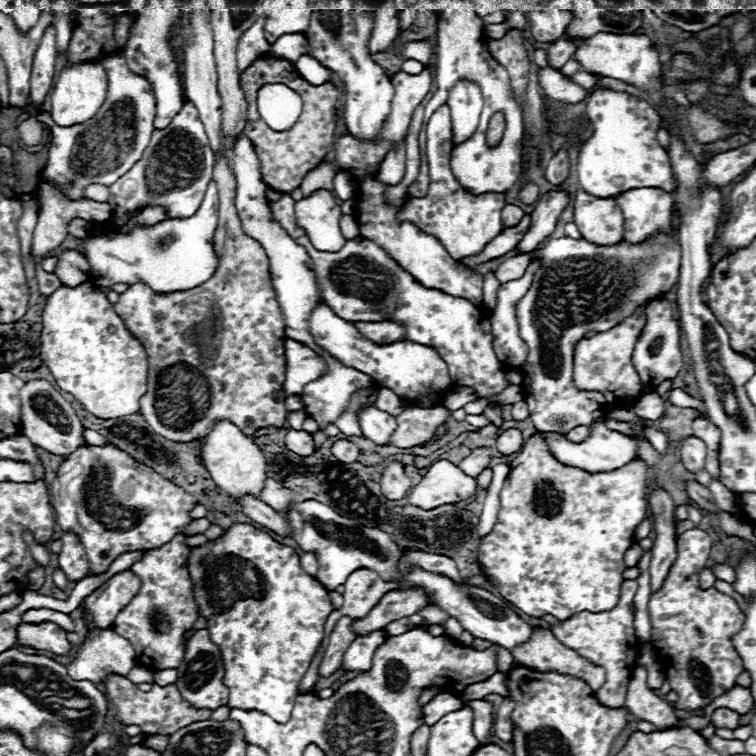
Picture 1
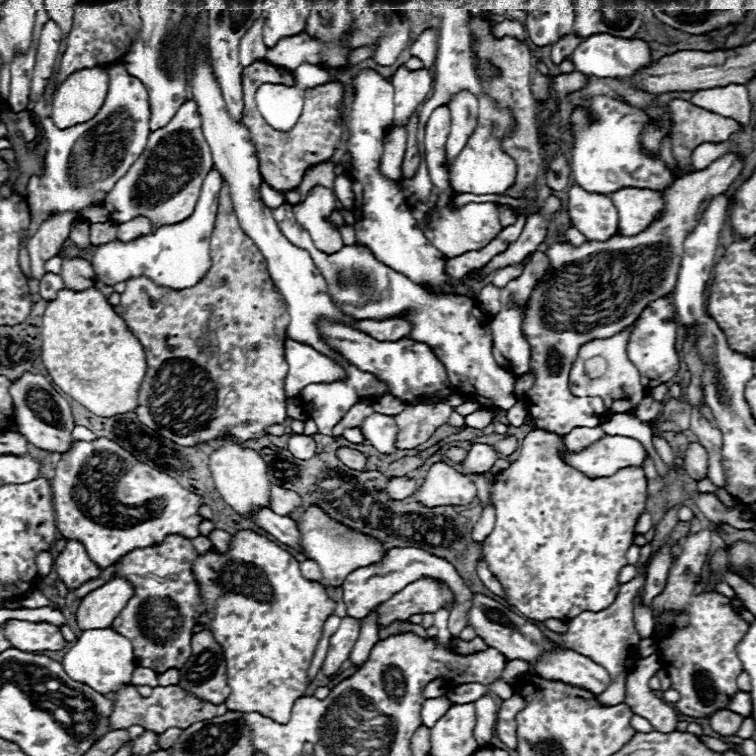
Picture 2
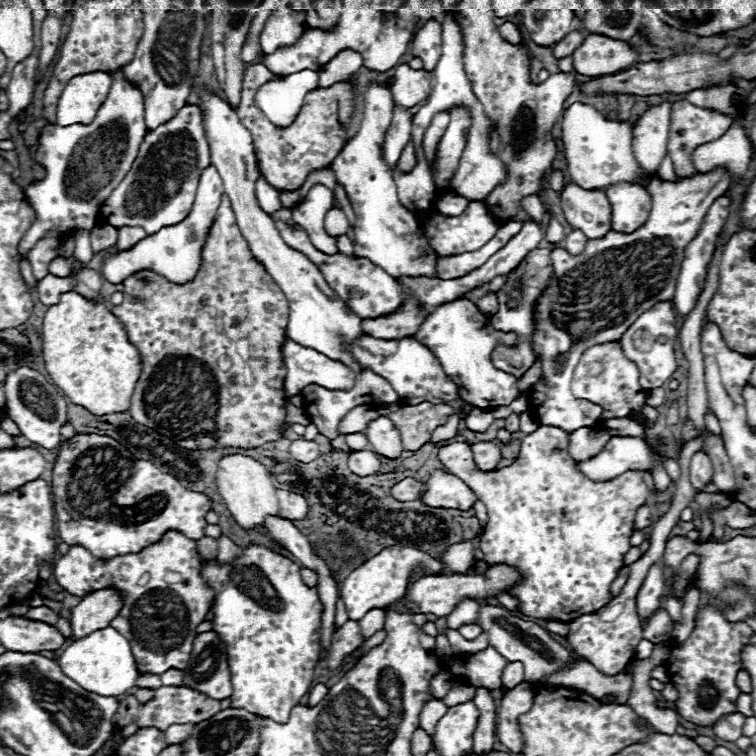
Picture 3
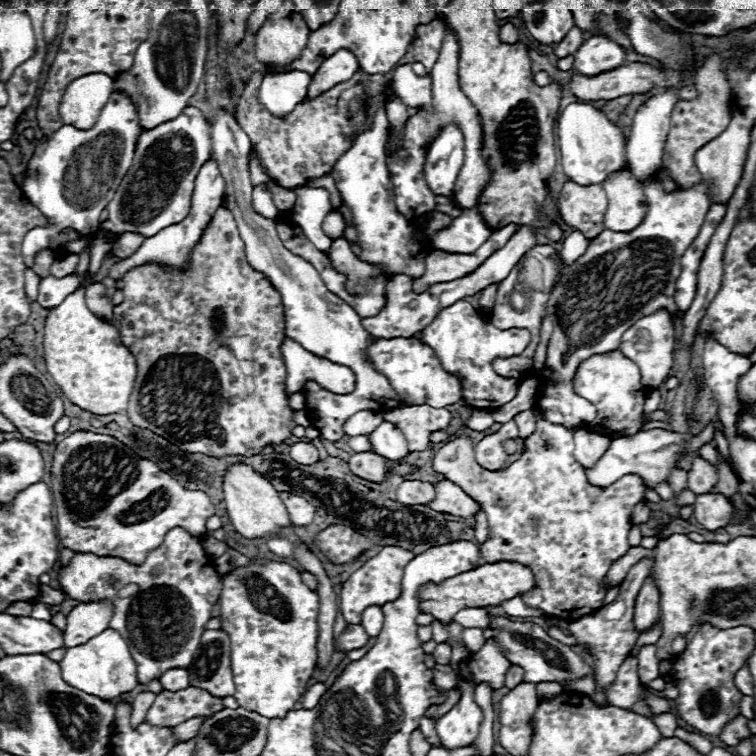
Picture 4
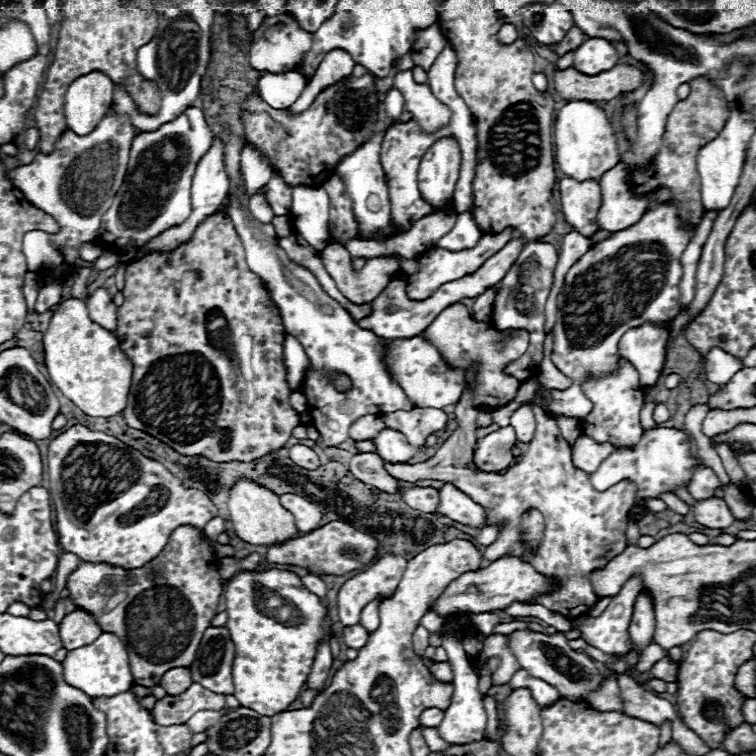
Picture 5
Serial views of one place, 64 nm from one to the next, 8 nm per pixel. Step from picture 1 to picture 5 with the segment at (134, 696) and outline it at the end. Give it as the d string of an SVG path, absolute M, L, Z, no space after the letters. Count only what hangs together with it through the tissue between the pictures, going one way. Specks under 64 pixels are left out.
M192 684L180 696L166 696L156 702L152 708L152 716L162 726L184 724L190 720L194 712L200 710L220 710L226 706L226 696L218 696L214 692L206 692L200 684Z

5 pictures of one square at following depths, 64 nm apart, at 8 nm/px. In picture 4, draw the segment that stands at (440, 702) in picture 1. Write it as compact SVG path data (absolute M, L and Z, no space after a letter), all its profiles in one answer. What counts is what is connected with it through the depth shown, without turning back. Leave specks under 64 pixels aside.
M422 718L422 720L420 720L420 726L418 726L418 728L420 728L420 730L422 730L422 734L426 736L426 740L428 740L428 742L430 742L430 744L436 748L436 746L440 746L440 744L438 744L438 736L436 736L436 728L434 728L434 724L436 724L434 720Z

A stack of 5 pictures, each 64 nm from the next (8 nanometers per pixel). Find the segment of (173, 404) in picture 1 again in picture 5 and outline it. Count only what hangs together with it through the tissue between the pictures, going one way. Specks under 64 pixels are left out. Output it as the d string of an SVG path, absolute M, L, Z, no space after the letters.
M216 212L214 216L208 216L202 224L198 224L192 238L188 242L180 244L178 248L174 248L174 252L168 252L168 254L152 252L150 256L144 256L142 260L130 264L126 268L126 288L122 292L124 292L126 300L118 308L116 336L118 336L122 352L126 352L126 358L134 366L130 396L128 396L126 408L122 410L122 416L124 416L126 424L130 424L130 428L150 432L150 436L162 440L166 446L174 448L182 456L202 456L202 458L208 458L208 460L214 460L214 462L258 460L258 458L262 458L270 452L276 452L278 448L282 448L290 440L292 430L300 424L300 416L288 404L288 398L290 398L292 390L286 384L286 368L284 368L284 354L282 354L282 344L284 344L284 336L286 336L284 324L282 324L280 312L278 312L270 292L266 290L266 284L254 272L248 270L246 260L244 260L242 242L240 242L240 238L234 230L234 224L232 224L232 220L228 218L226 212Z

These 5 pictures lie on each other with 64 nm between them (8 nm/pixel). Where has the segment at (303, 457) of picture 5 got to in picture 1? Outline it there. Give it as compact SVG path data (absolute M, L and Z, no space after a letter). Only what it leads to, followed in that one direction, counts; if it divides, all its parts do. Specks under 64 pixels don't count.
M288 430L284 442L286 442L286 448L292 450L294 454L298 454L298 456L312 456L312 454L316 452L314 438L312 438L312 434L308 434L308 432Z

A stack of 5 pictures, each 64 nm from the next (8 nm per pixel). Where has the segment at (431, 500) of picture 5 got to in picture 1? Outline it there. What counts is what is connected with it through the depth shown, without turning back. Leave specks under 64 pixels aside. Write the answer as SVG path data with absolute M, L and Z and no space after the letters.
M388 464L380 484L382 484L382 494L388 500L402 500L408 496L408 490L412 488L412 480L404 474L404 468L400 464Z

